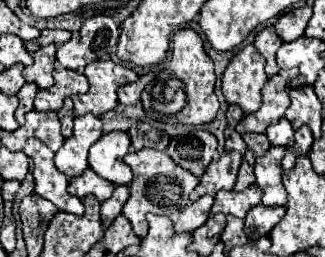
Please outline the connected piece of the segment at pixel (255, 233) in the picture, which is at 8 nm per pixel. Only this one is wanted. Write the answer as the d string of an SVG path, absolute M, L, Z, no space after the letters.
M255 205L253 209L249 209L247 217L245 217L245 233L251 241L269 235L271 229L283 219L285 215L285 207L267 207L267 205Z

